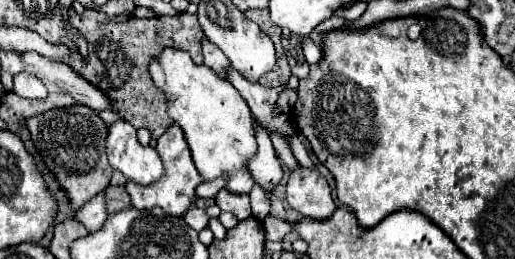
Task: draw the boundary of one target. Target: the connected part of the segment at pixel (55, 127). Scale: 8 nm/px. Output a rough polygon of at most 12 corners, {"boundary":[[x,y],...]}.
{"boundary":[[81,104],[29,120],[75,210],[109,186],[109,126]]}

